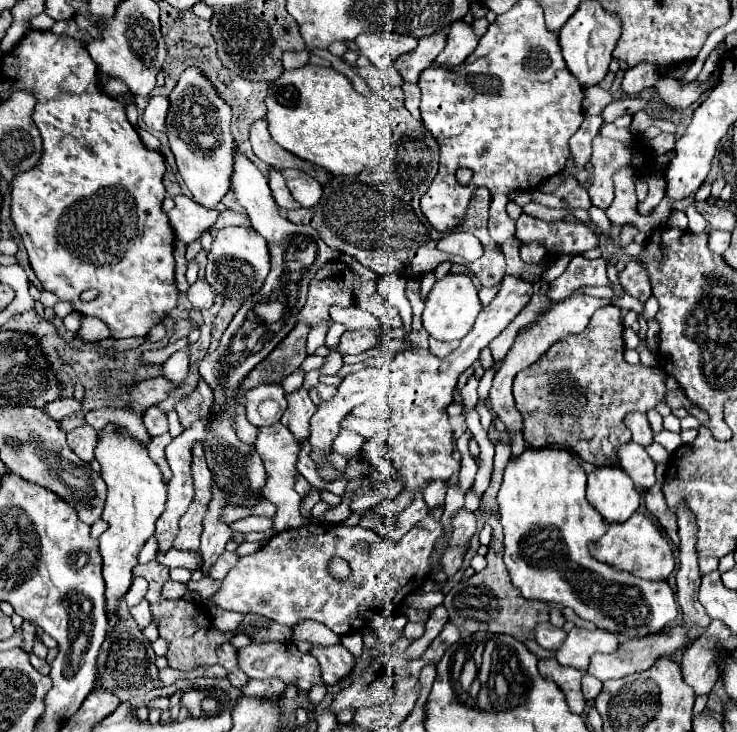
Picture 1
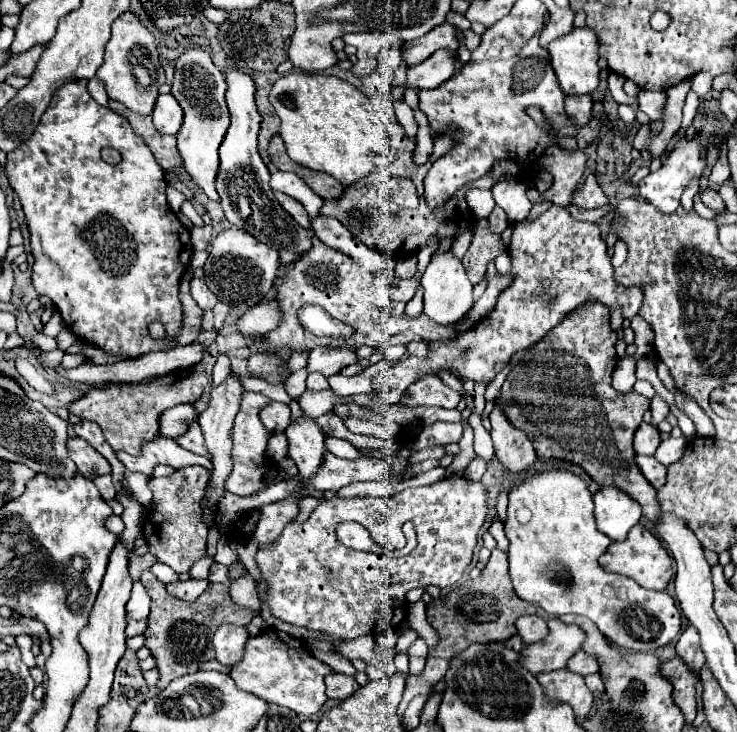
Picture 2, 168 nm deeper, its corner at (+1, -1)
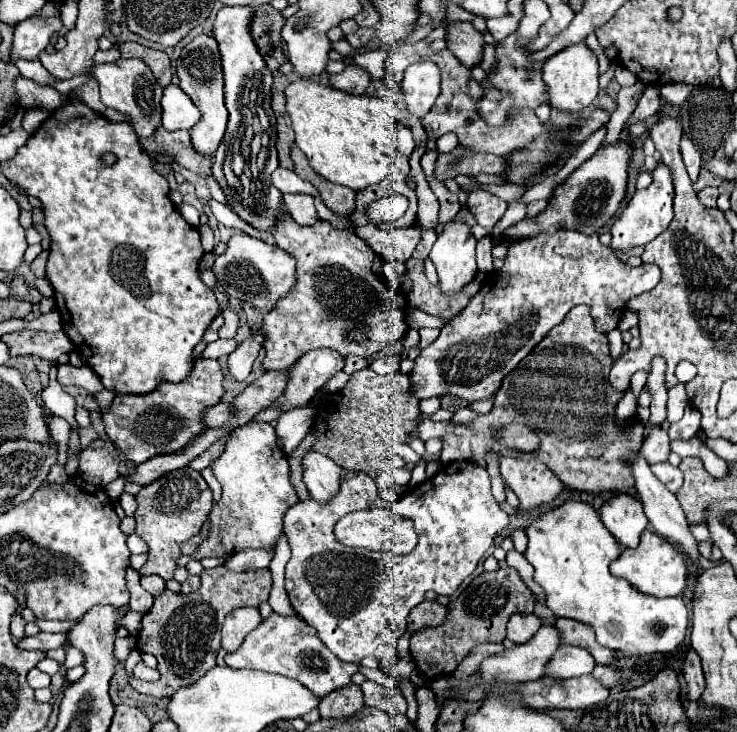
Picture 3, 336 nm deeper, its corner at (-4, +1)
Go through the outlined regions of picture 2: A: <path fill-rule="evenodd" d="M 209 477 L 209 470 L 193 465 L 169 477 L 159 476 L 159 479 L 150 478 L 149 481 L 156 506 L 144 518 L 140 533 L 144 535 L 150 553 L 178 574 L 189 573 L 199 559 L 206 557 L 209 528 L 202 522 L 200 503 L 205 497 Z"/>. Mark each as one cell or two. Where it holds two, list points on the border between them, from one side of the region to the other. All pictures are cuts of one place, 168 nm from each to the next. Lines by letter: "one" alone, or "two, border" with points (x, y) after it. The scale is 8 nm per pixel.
A: one

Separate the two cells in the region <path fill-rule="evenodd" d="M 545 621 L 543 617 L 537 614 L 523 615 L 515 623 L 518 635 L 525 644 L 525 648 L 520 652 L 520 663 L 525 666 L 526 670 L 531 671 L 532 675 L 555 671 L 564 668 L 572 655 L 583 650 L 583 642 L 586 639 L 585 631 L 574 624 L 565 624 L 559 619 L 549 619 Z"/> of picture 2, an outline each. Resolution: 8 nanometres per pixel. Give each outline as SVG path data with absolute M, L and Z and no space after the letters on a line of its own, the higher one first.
M537 614L519 617L515 625L523 644L531 645L545 639L549 632L547 622Z
M549 619L549 632L545 639L526 645L520 652L520 663L532 675L564 668L572 655L583 650L585 631L559 619Z

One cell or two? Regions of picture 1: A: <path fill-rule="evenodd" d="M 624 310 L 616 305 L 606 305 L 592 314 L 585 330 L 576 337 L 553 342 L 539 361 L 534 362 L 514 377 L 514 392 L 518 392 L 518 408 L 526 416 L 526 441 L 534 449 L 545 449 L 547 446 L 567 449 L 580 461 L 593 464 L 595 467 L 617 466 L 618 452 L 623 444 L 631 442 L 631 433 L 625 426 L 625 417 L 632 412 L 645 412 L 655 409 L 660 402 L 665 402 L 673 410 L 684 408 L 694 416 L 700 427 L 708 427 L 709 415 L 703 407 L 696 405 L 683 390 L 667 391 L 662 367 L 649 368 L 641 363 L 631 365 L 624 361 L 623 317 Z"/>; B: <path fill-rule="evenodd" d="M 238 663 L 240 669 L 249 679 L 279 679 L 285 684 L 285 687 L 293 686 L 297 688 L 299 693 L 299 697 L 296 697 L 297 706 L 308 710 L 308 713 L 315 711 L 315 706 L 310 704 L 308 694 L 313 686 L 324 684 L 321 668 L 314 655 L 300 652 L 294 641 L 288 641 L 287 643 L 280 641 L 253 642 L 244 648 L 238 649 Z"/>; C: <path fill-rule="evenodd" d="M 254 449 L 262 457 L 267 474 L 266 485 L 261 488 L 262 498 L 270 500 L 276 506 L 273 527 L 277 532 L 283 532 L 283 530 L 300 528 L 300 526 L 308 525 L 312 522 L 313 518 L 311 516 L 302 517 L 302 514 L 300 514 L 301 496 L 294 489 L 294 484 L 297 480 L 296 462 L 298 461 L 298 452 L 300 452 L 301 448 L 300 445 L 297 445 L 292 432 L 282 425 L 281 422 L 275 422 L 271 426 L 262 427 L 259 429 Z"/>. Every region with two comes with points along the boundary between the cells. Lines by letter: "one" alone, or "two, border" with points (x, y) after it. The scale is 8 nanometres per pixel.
A: one
B: one
C: one

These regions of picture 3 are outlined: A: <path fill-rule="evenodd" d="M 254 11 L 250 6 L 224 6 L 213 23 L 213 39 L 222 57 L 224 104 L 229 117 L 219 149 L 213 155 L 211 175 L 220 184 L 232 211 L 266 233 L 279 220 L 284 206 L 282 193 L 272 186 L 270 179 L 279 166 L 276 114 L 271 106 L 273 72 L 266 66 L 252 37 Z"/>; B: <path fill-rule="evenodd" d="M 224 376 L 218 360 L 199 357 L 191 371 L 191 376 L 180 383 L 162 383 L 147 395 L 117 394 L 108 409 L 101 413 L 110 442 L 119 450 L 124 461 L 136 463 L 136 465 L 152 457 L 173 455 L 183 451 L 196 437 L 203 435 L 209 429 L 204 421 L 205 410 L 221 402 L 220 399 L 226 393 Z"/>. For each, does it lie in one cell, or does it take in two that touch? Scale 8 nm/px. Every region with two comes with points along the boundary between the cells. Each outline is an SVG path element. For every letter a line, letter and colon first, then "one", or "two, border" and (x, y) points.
A: one
B: one

